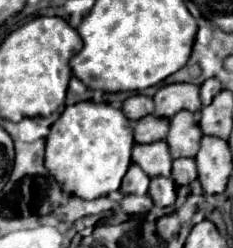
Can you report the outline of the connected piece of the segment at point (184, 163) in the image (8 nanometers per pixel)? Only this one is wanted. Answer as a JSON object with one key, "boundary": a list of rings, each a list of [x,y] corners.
{"boundary":[[[174,159],[172,181],[176,185],[190,185],[194,179],[196,179],[196,161],[194,159]]]}

